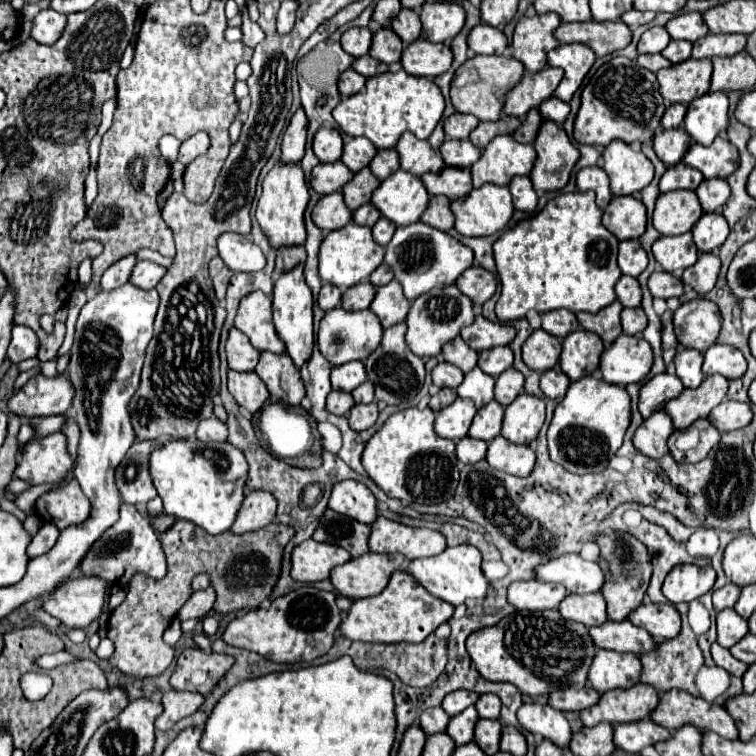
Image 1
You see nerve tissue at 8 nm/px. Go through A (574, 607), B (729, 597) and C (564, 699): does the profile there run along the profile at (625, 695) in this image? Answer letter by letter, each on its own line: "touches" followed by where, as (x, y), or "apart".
A: apart
B: apart
C: touches (593, 705)

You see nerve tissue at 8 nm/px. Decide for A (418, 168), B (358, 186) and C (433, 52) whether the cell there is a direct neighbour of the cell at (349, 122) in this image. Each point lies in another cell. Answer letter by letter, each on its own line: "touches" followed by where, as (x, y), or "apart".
A: touches (413, 134)
B: apart
C: touches (415, 75)

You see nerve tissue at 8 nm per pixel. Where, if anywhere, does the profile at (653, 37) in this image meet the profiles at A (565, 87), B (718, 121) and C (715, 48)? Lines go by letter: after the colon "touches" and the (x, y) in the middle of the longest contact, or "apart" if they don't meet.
A: apart
B: apart
C: apart

